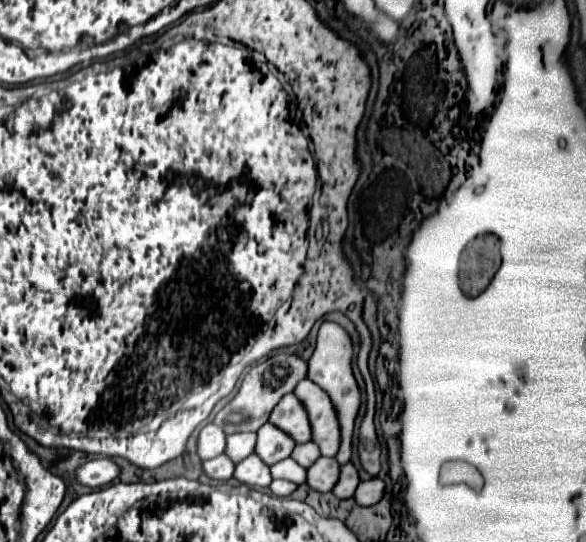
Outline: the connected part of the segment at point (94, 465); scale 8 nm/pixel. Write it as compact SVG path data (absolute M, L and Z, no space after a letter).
M92 459L88 463L82 463L74 475L76 481L84 487L102 487L110 483L114 477L118 477L118 465L112 459Z

